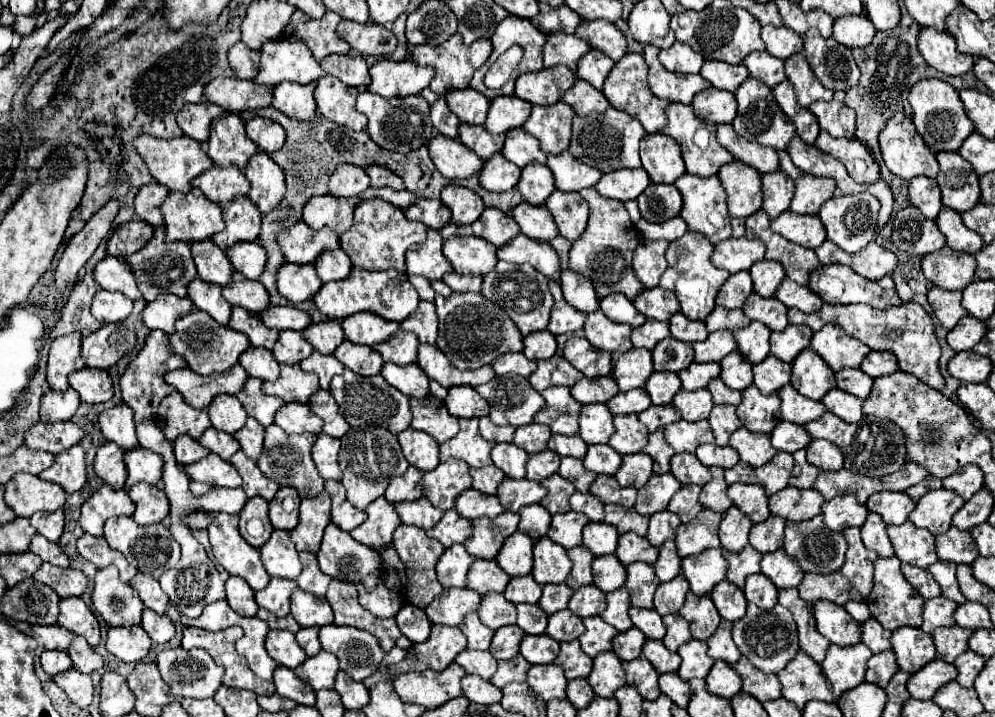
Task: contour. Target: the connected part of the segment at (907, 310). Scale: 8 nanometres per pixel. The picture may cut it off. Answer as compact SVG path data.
M903 303L899 307L889 307L889 309L873 309L869 305L823 305L821 311L815 313L803 313L797 309L787 311L789 323L805 323L813 331L819 331L823 325L833 323L845 329L847 335L859 339L873 351L889 351L897 357L899 369L909 371L917 375L925 385L941 391L945 387L943 375L939 373L939 357L941 357L941 347L935 337L935 327L933 319L927 315L927 311L917 305L917 303Z

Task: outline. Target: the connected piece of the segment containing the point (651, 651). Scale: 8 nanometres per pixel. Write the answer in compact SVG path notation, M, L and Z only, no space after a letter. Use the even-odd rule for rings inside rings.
M647 641L643 645L643 655L653 663L653 667L659 671L659 673L669 673L669 671L677 671L679 669L679 663L681 663L681 657L673 651L669 651L663 641Z

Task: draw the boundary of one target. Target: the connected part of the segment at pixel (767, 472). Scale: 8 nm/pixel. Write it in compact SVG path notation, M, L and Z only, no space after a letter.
M779 451L769 463L761 467L751 467L743 461L739 461L733 469L725 469L725 481L731 483L757 483L765 485L765 491L769 495L781 491L785 485L789 485L789 475L793 469L793 455Z

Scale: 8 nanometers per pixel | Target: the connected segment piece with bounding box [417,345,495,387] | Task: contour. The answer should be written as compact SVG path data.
M419 345L417 363L429 375L429 379L441 383L443 387L453 387L453 385L477 387L495 377L495 371L491 365L485 365L475 371L459 371L457 367L447 363L447 357L435 345Z

